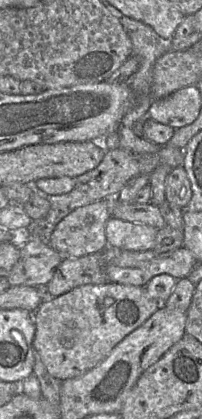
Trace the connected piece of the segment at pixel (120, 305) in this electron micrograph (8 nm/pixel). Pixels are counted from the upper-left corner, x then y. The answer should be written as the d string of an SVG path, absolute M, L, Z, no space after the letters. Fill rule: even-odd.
M111 281L81 285L62 295L47 297L33 313L34 352L55 379L64 381L79 377L104 360L125 336L142 325L160 306L162 303L150 297L144 287Z

